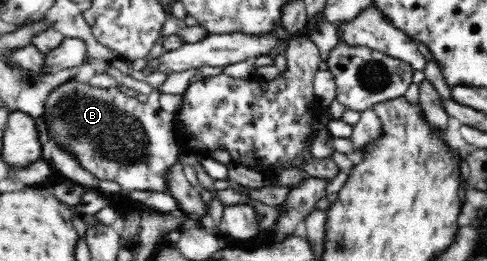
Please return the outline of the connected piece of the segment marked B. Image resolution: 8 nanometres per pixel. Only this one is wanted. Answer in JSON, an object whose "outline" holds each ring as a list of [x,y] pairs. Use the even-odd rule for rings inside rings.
{"outline":[[[151,68],[145,79],[153,91],[146,98],[128,96],[119,88],[91,88],[83,83],[67,82],[60,85],[45,104],[47,123],[53,131],[56,145],[66,147],[81,162],[81,165],[99,179],[111,179],[122,188],[122,197],[131,192],[146,191],[151,193],[169,192],[167,181],[170,169],[178,162],[180,145],[176,139],[176,116],[163,110],[159,105],[160,69]]]}

